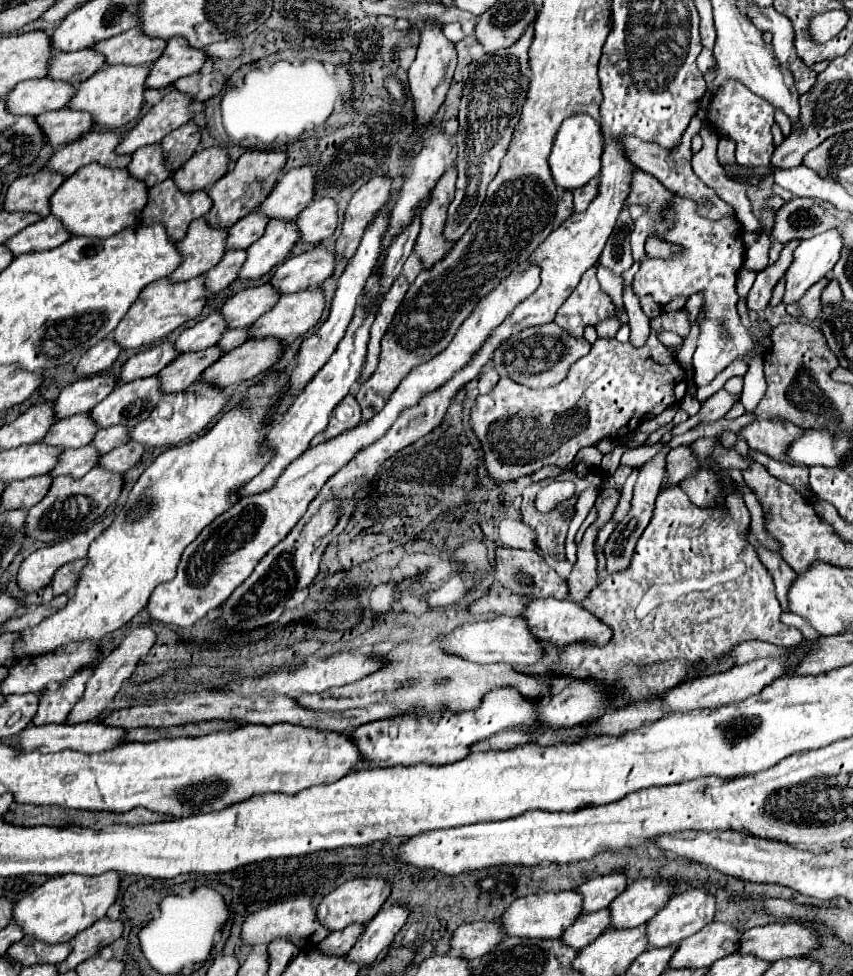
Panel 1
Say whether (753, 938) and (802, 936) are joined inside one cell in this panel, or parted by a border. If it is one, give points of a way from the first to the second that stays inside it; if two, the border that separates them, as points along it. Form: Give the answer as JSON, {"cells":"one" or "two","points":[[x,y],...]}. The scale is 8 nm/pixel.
{"cells":"one","points":[[778,937]]}

